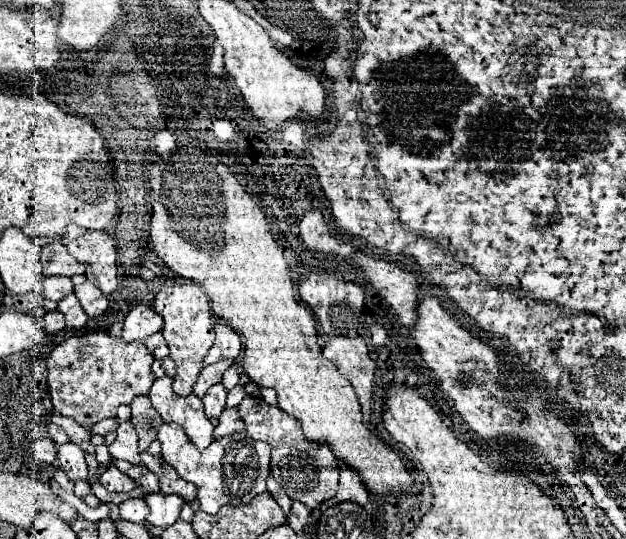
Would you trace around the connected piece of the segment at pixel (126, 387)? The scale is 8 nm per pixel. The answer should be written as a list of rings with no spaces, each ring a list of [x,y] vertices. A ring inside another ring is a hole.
[[[105,331],[69,337],[59,343],[45,361],[53,407],[63,417],[71,417],[81,423],[85,429],[101,419],[115,417],[119,405],[131,405],[137,395],[149,395],[149,387],[155,381],[155,375],[151,373],[155,357],[149,353],[145,343],[113,339]]]

